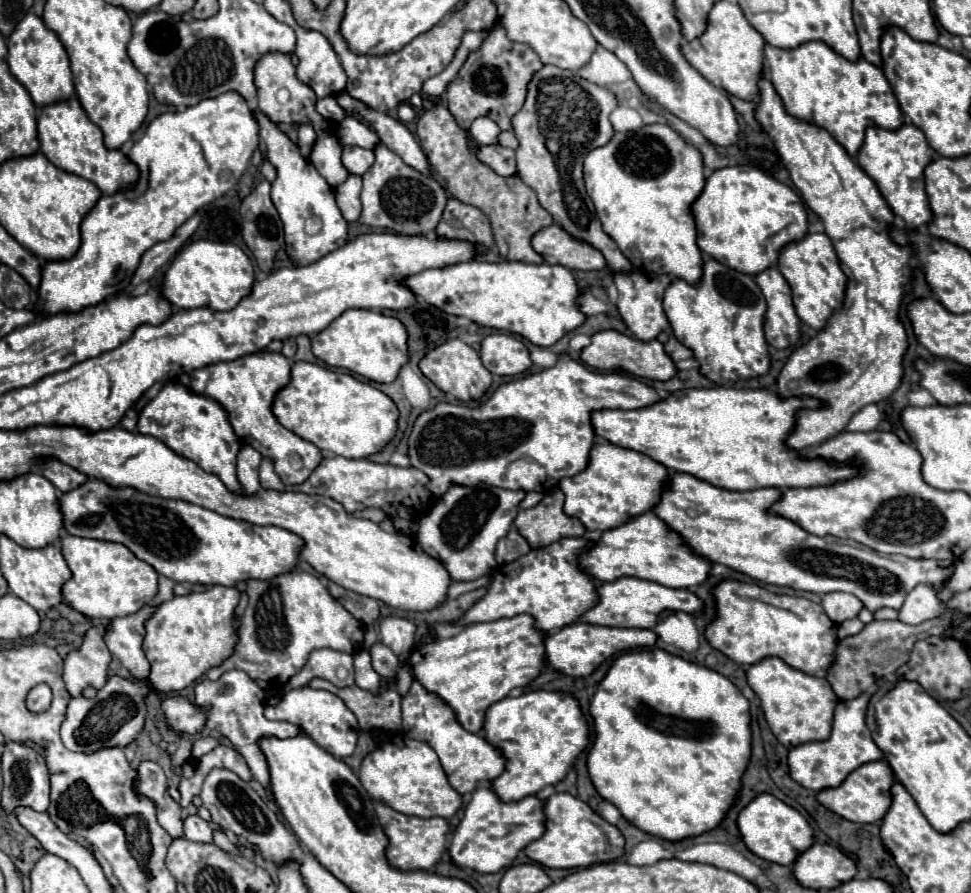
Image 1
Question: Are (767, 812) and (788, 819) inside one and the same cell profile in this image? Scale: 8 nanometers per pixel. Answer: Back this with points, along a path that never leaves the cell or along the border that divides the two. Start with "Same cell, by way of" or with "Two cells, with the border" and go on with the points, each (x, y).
Same cell, by way of (778, 811)

